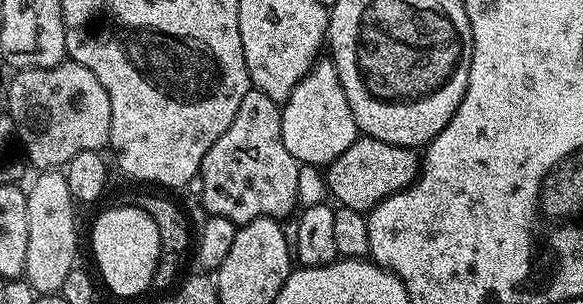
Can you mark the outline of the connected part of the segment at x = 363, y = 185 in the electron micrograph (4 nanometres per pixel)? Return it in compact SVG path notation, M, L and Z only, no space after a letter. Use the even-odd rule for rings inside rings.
M361 135L347 153L339 153L335 161L327 164L323 176L328 194L337 198L340 206L368 213L387 197L411 186L421 172L421 159L414 148L391 145L370 135Z

